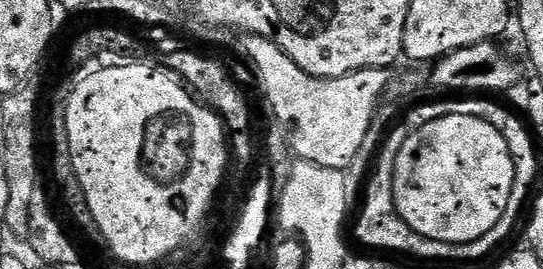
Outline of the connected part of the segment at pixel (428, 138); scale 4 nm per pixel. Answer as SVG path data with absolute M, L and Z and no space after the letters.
M443 116L413 130L410 138L406 138L402 150L398 150L398 162L394 162L394 202L398 214L418 234L447 244L469 244L490 234L490 230L494 230L494 226L498 226L498 222L502 222L502 214L506 214L506 206L510 202L513 186L514 158L510 158L510 146L506 146L506 138L502 138L502 134L498 134L498 130L494 130L494 126L490 126L490 122L482 122L482 118L473 116Z

